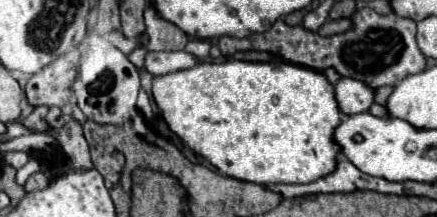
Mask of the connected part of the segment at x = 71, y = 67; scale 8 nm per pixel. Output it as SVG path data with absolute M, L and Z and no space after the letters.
M67 53L27 81L27 103L33 107L63 107L73 103L73 79L77 75L77 55Z

